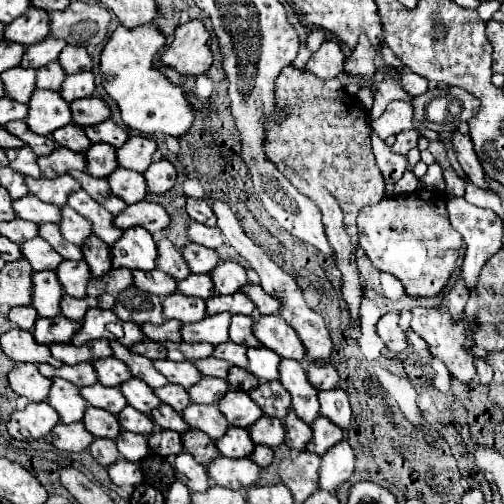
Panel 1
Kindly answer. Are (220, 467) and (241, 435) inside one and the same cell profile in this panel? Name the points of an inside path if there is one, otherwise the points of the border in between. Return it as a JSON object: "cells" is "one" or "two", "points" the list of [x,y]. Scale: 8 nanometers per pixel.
{"cells":"two","points":[[220,455],[234,459],[249,457]]}

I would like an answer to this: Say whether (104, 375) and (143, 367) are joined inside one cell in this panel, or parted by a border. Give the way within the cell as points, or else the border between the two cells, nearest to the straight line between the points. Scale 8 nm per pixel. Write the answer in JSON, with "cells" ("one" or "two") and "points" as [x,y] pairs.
{"cells":"two","points":[[112,355],[115,358],[117,358],[118,361],[124,362],[127,365],[127,368],[129,368],[129,372],[130,375],[132,375],[132,377]]}

